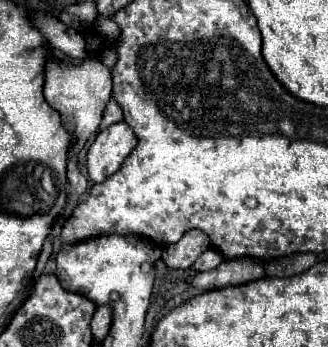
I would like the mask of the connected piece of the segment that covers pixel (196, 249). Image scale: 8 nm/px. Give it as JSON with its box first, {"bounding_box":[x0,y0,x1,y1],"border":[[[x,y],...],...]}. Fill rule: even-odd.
{"bounding_box":[162,230,210,268],"border":[[[190,230],[176,244],[162,250],[162,260],[168,268],[190,268],[206,248],[210,248],[210,238],[200,230]]]}

